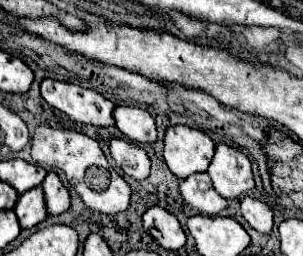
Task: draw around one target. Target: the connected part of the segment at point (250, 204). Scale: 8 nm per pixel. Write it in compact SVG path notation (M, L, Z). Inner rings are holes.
M246 196L242 200L242 216L254 230L262 234L272 232L272 210L264 202Z

